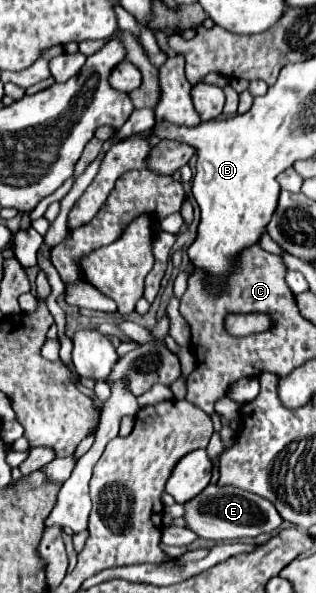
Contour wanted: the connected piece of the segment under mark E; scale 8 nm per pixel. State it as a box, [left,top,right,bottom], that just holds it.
[184,483,282,541]

